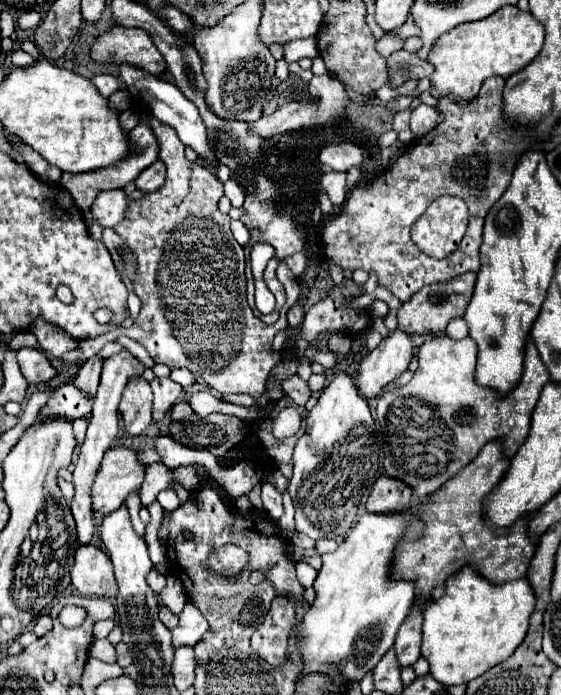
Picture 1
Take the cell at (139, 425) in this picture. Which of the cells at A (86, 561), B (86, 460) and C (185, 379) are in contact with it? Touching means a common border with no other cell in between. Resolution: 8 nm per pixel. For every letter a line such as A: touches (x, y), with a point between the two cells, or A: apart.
A: apart
B: touches (121, 397)
C: apart

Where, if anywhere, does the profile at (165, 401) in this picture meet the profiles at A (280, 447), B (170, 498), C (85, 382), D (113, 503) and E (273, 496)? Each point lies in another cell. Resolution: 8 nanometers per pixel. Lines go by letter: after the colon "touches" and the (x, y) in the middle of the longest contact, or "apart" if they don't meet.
A: apart
B: apart
C: apart
D: apart
E: apart

